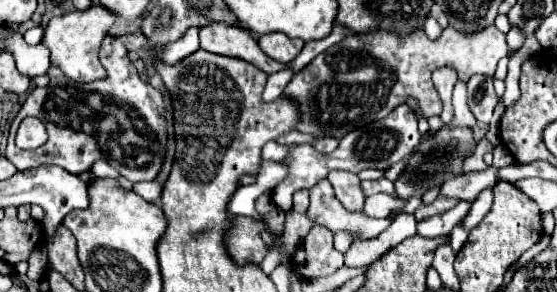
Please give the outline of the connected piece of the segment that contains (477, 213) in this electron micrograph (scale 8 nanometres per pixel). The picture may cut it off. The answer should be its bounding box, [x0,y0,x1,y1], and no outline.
[463,186,493,230]

